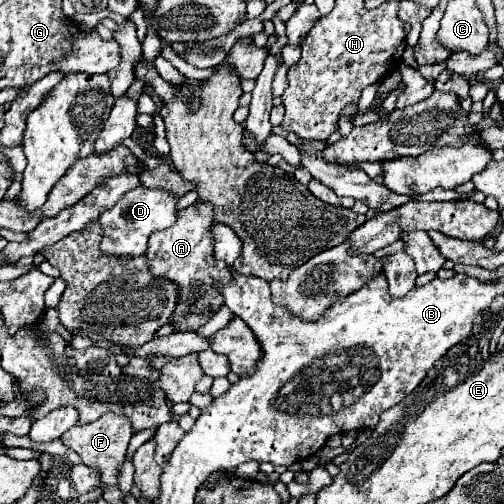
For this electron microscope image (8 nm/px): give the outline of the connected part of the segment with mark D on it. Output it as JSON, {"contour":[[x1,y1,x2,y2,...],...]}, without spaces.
{"contour":[[139,186,129,190,111,210,105,210,99,216,99,222,105,230,101,248,107,254,117,256,141,256,147,250,147,240,155,230,165,230,177,222,177,200,179,196,161,188]]}

